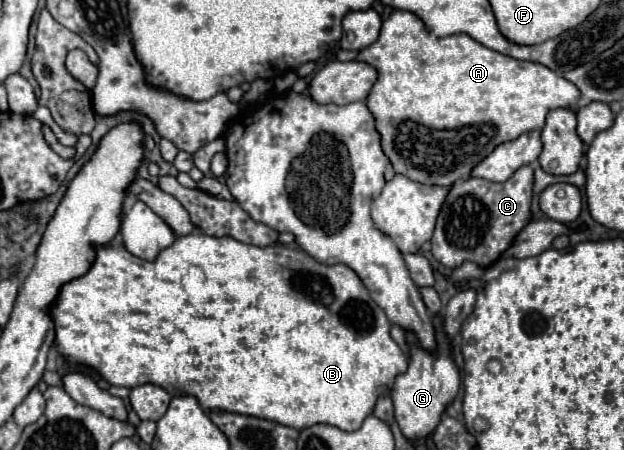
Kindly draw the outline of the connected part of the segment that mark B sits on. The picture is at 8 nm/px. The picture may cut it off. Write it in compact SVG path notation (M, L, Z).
M188 234L176 238L176 242L164 248L156 260L148 262L142 258L132 256L124 246L102 244L94 246L96 258L90 270L64 284L50 306L50 316L54 320L54 344L58 354L66 360L68 366L88 366L94 368L108 384L112 386L142 386L142 384L156 384L168 390L170 394L194 394L202 408L218 408L226 412L238 412L246 416L256 416L264 420L272 420L284 426L294 426L302 430L302 426L310 426L310 422L334 422L334 426L342 426L342 430L358 430L362 418L374 410L376 398L380 394L388 394L392 390L394 378L408 368L408 358L400 350L400 346L390 336L390 320L386 318L384 310L370 298L368 290L360 282L360 278L344 264L328 266L306 252L290 246L282 246L280 242L272 246L250 246L238 242L230 236L208 236L208 234Z

